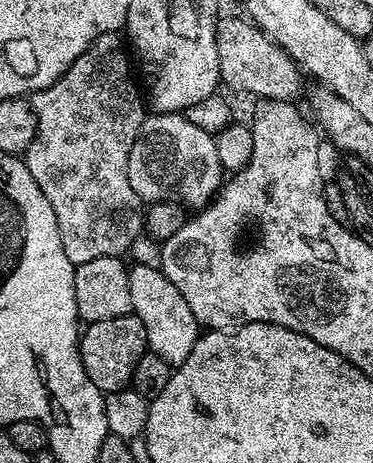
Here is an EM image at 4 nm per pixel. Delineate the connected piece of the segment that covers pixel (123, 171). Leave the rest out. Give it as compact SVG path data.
M109 32L92 41L88 50L84 50L84 54L80 54L80 58L76 58L76 62L72 62L70 69L59 80L52 82L52 86L33 93L29 97L30 108L38 119L38 129L34 135L34 141L24 153L26 169L32 174L32 178L36 178L40 190L44 190L44 198L48 198L52 210L56 210L56 226L60 226L60 246L64 246L64 254L68 254L68 262L76 266L84 262L93 262L95 258L125 257L134 244L134 239L143 235L144 232L144 201L138 197L136 190L132 190L132 182L128 182L128 154L132 150L132 142L136 142L138 132L142 129L142 123L145 122L148 112L144 107L143 97L142 100L138 97L138 88L134 85L130 64L132 68L132 60L128 55L128 48L123 37L118 32Z

